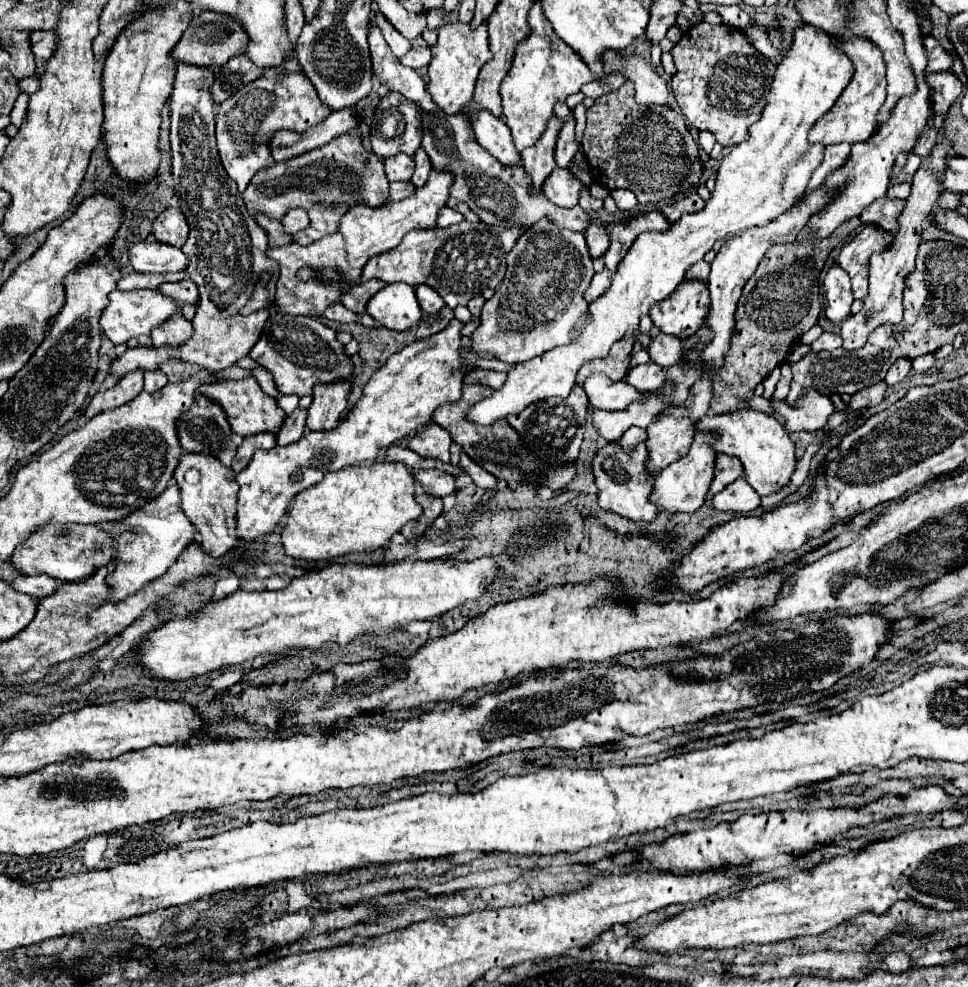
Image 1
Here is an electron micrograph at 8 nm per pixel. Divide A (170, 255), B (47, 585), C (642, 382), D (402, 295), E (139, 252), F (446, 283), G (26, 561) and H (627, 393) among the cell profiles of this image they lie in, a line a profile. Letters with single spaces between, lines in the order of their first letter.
A E
B
C
D
F
G
H

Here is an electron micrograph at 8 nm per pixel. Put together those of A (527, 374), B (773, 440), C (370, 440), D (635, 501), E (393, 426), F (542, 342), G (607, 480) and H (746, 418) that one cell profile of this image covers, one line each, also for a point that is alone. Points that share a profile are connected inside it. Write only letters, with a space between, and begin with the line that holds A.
A
B H
C E
D G
F

